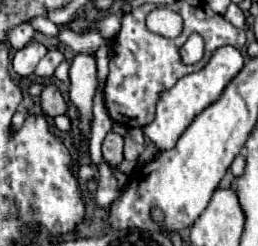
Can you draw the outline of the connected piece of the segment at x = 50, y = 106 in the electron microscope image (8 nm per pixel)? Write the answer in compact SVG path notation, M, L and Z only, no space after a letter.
M48 85L42 91L40 105L42 105L42 113L50 115L50 117L58 117L58 115L64 115L68 111L68 105L66 105L66 101L56 85Z

